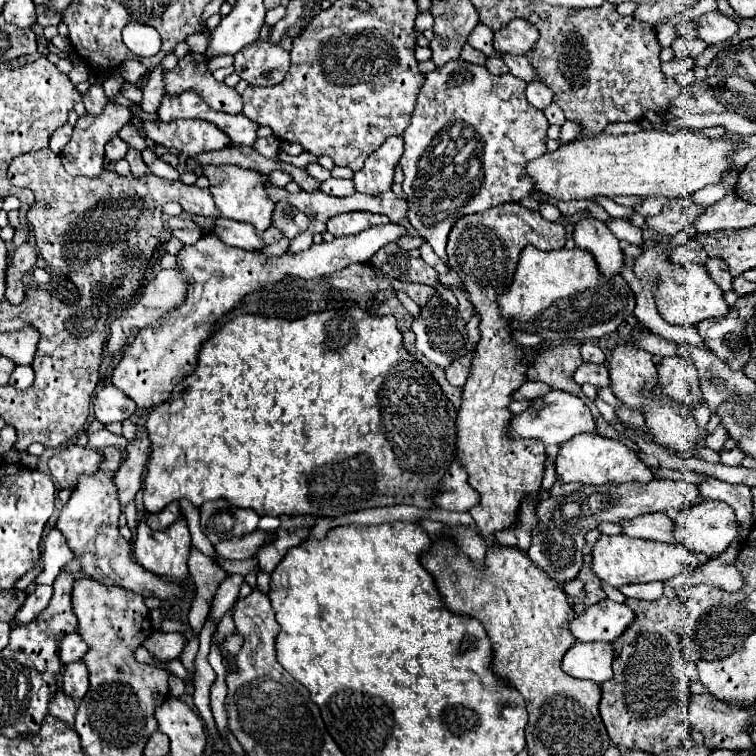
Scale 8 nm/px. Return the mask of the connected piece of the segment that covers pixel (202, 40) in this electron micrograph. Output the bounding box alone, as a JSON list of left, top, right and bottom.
[185,34,207,52]

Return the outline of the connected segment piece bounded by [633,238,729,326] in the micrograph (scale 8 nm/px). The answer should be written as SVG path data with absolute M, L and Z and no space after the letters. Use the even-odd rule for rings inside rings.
M649 240L641 244L641 254L633 260L633 270L641 280L651 280L655 284L653 300L657 304L659 314L671 324L695 326L705 318L727 314L729 306L723 300L723 290L709 278L705 266L691 264L691 266L675 266L669 258L661 240Z

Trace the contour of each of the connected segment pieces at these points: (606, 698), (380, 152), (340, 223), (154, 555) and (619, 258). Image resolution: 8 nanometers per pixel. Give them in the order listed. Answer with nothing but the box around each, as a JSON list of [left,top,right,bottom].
[[599,598,691,754],[355,136,403,194],[327,212,389,236],[133,518,191,584],[573,218,625,278]]

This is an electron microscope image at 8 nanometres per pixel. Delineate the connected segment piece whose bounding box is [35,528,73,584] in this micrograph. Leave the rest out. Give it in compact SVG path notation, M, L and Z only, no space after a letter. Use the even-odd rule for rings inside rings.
M57 528L49 532L43 546L43 574L35 578L37 584L53 584L53 578L59 574L61 566L73 558L71 550L67 548L65 538L59 534Z

